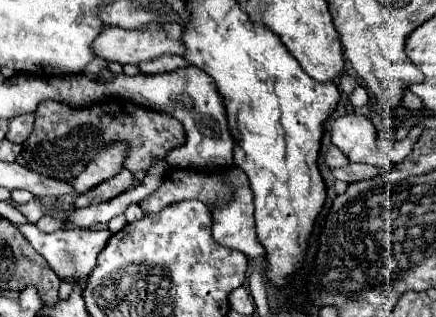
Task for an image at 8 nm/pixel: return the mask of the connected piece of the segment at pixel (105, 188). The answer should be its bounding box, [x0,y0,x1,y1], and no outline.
[74,169,134,207]

